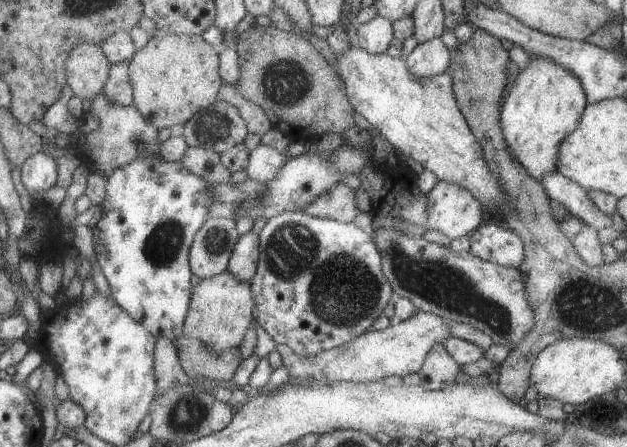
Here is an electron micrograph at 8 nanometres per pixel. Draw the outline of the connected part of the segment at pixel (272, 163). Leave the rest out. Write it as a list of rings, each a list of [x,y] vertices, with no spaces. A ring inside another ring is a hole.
[[[257,145],[248,153],[245,173],[247,178],[259,183],[270,180],[283,165],[288,155],[279,153],[268,145]]]

